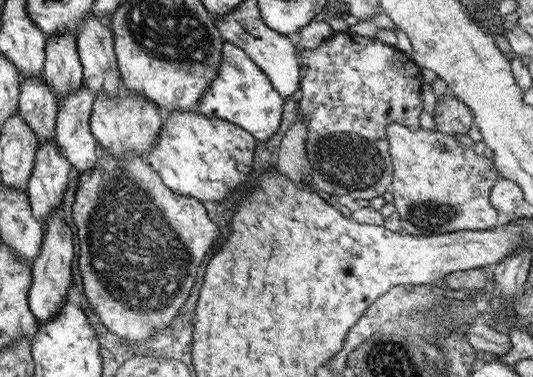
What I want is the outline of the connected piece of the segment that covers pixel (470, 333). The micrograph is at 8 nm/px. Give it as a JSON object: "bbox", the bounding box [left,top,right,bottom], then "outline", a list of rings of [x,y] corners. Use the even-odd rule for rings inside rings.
{"bbox":[463,323,511,357],"outline":[[[463,323],[463,327],[467,327],[467,343],[479,353],[493,353],[499,357],[511,349],[509,335],[497,333],[497,329],[489,329],[483,323]]]}

